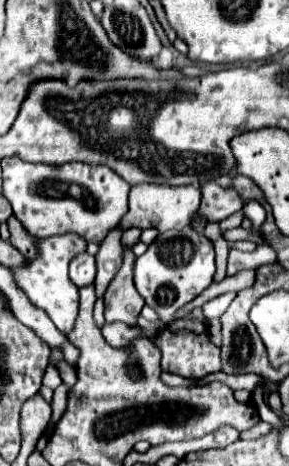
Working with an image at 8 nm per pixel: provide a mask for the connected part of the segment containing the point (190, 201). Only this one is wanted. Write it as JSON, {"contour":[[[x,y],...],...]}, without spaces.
{"contour":[[[139,183],[131,187],[129,193],[129,211],[125,213],[125,217],[119,221],[117,227],[121,227],[121,231],[137,227],[137,229],[157,229],[159,233],[165,233],[169,229],[181,231],[185,227],[191,225],[193,215],[199,209],[199,201],[201,201],[201,191],[193,185],[181,185],[181,187],[169,187],[169,185],[153,185],[153,183]]]}

